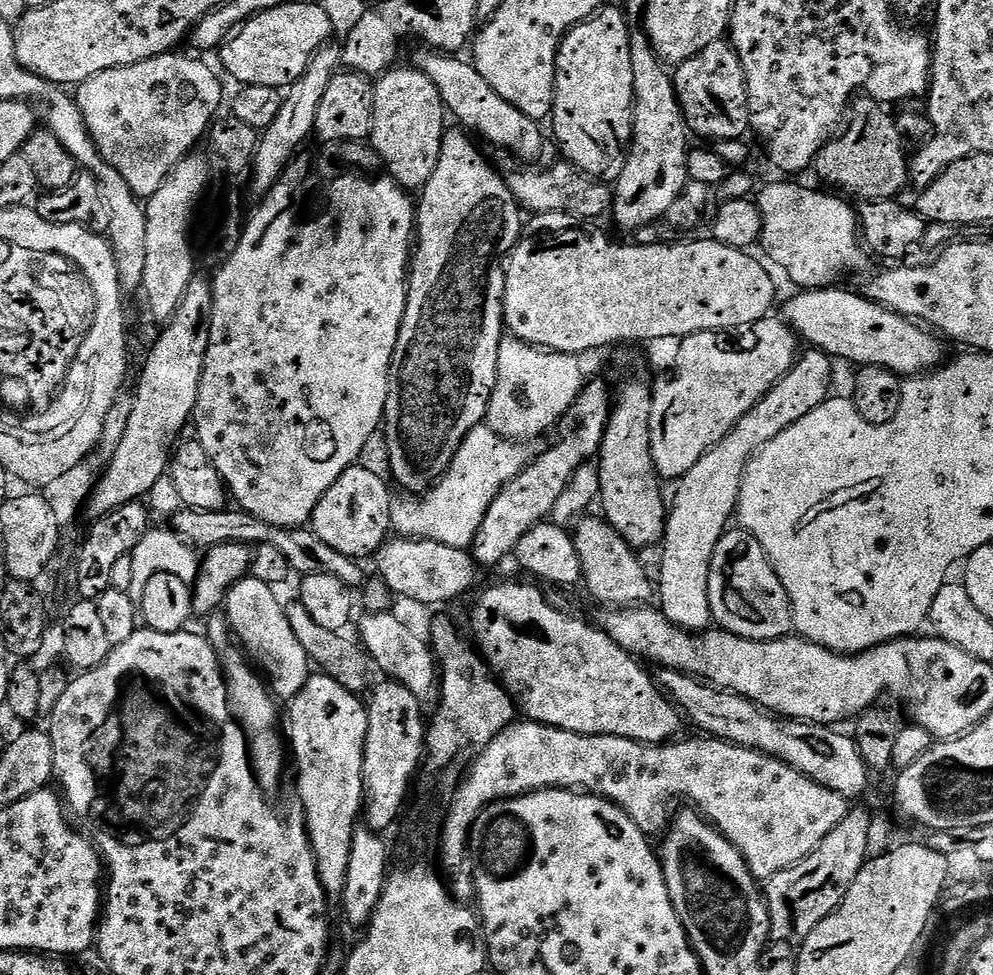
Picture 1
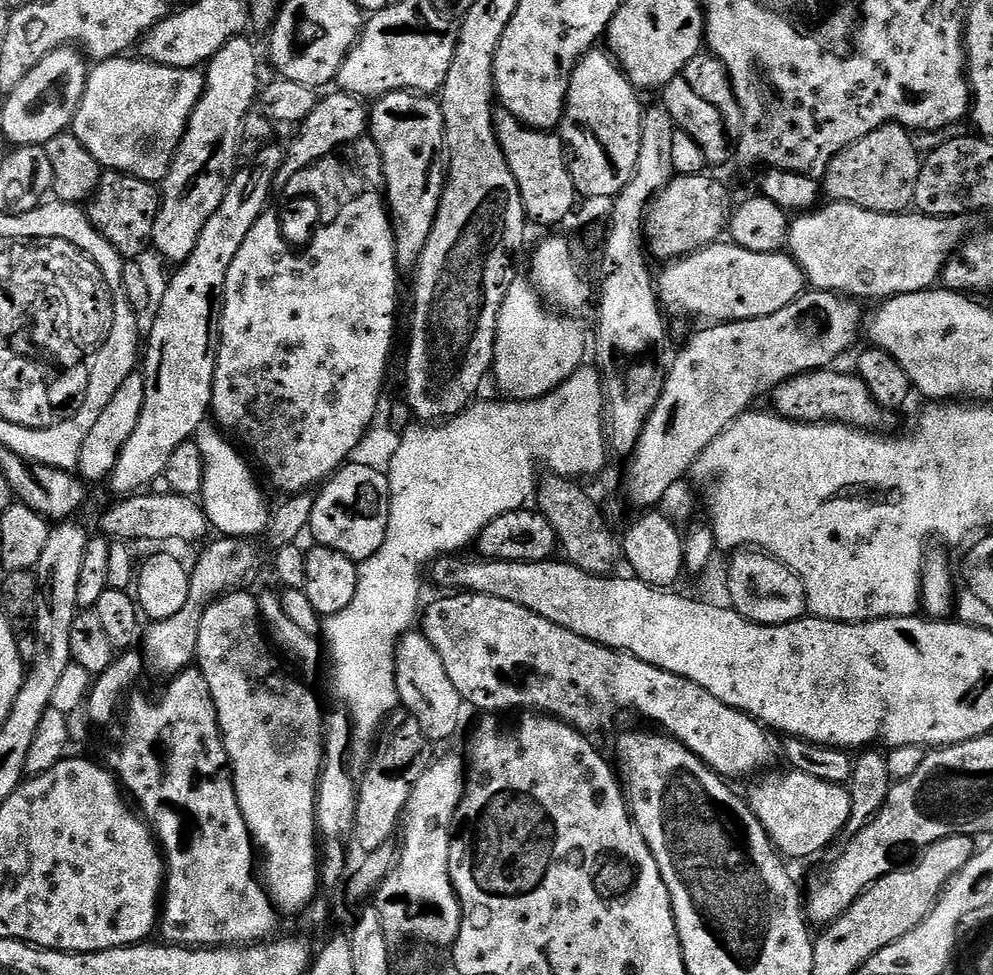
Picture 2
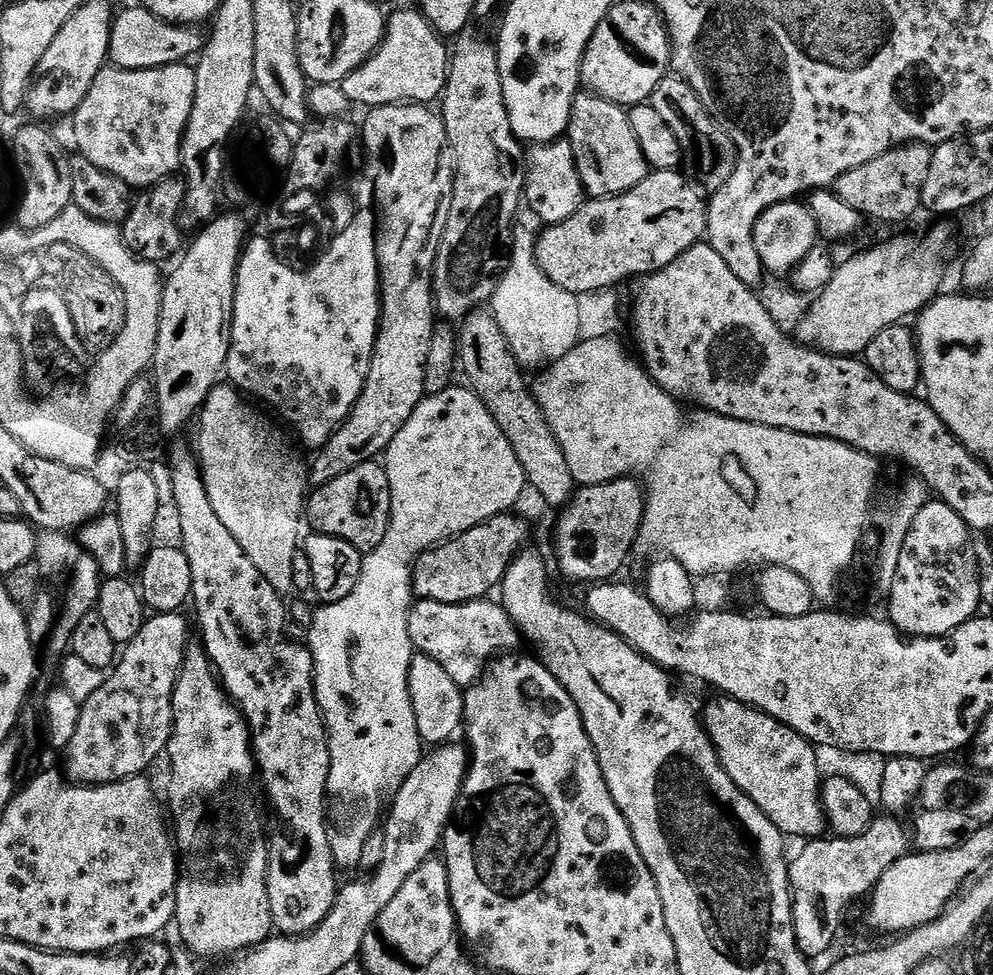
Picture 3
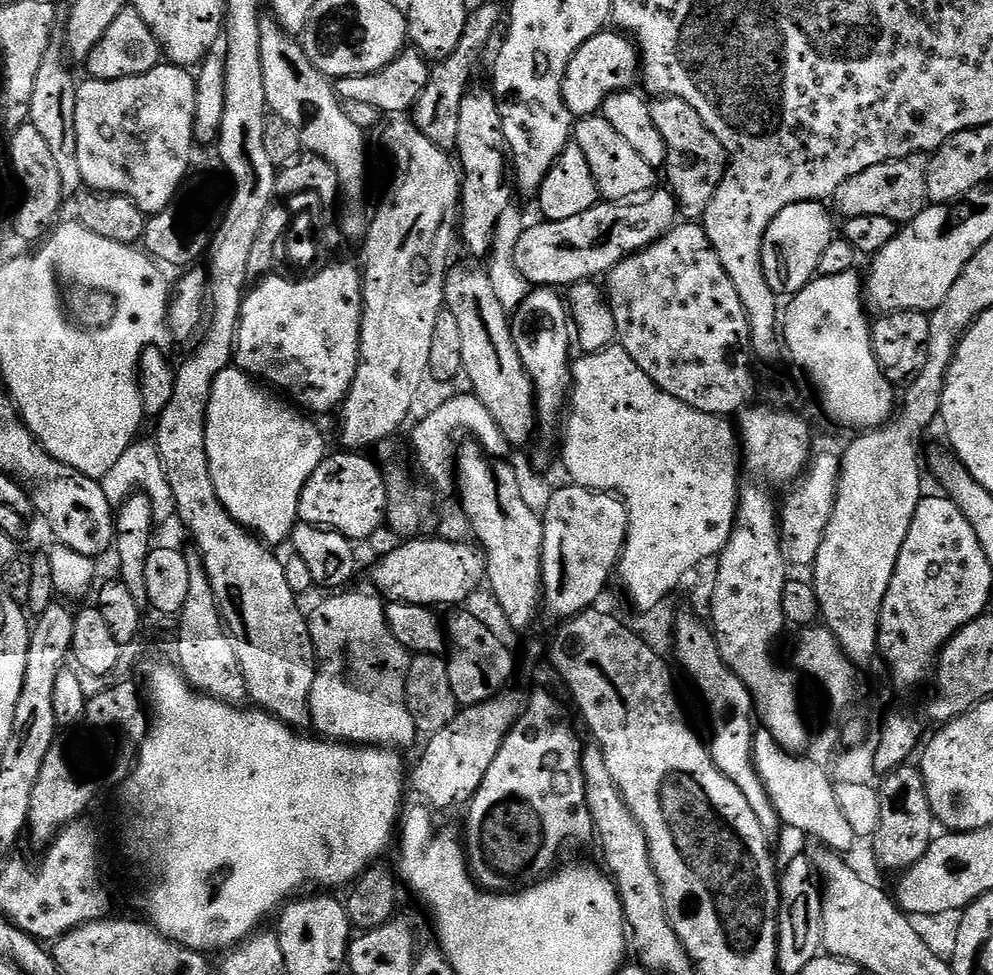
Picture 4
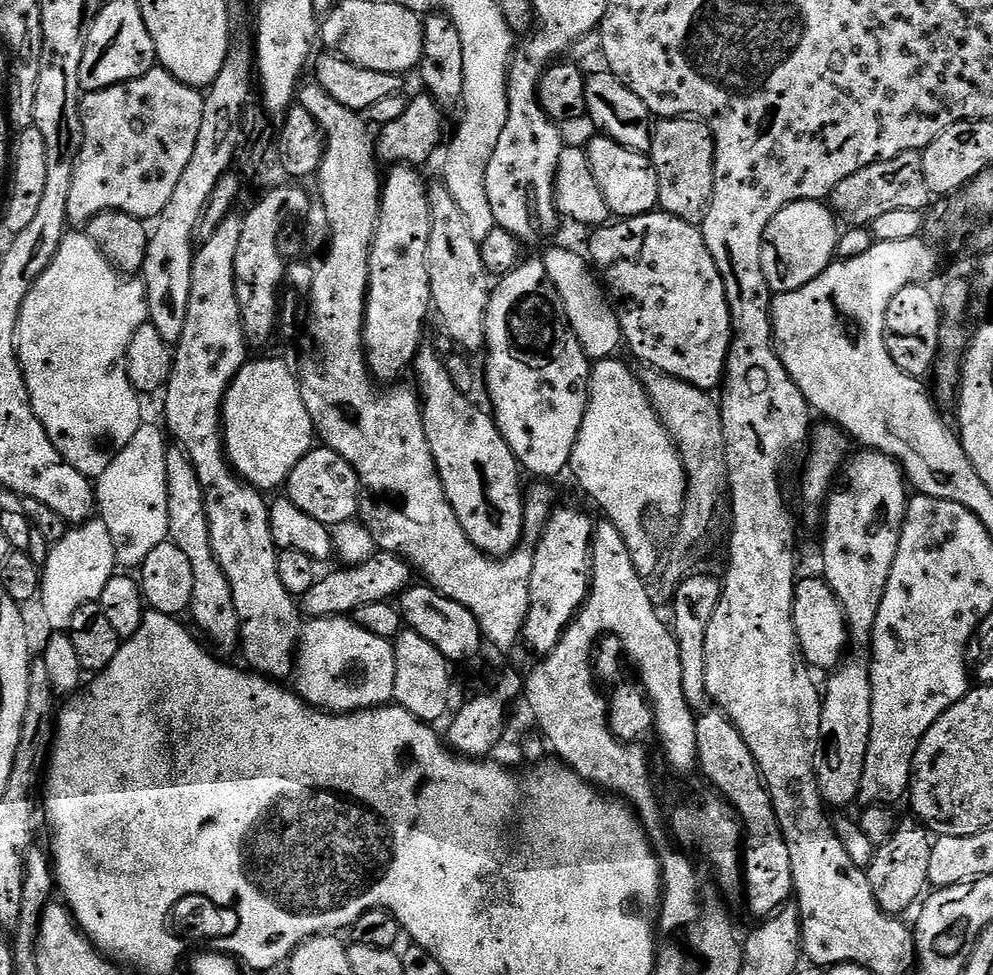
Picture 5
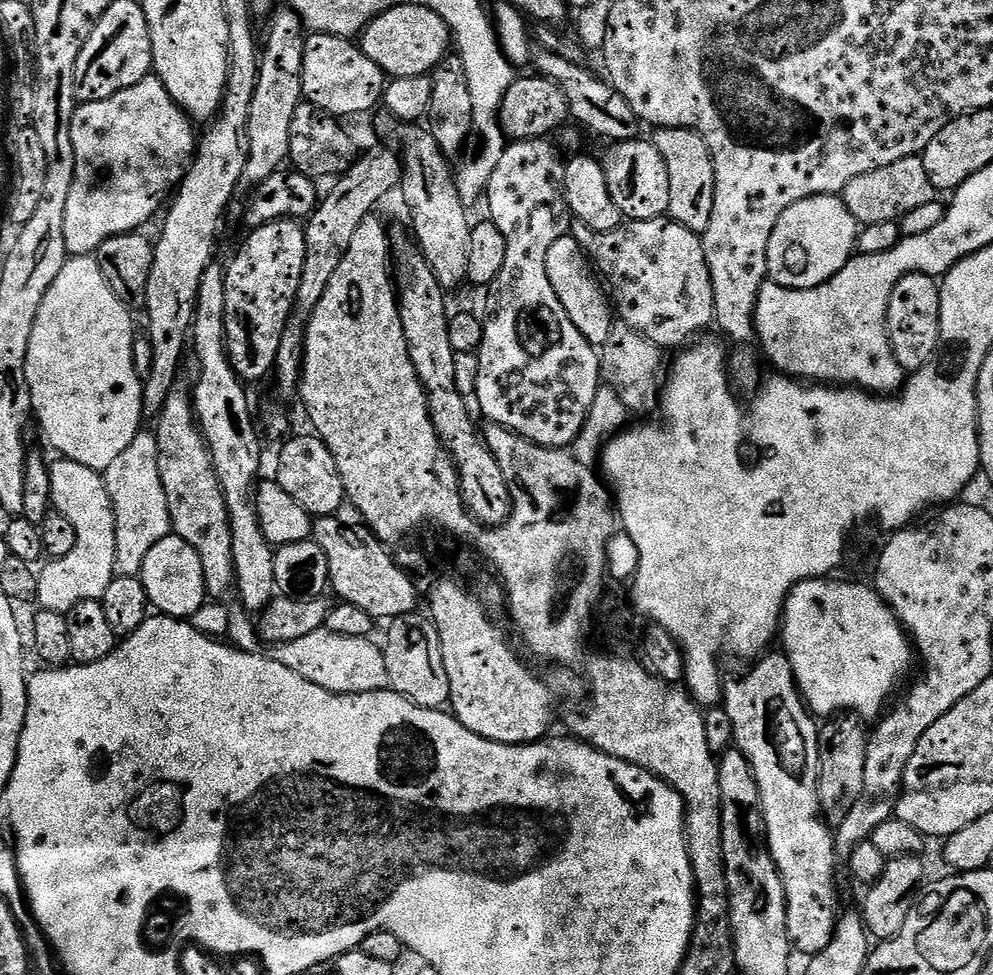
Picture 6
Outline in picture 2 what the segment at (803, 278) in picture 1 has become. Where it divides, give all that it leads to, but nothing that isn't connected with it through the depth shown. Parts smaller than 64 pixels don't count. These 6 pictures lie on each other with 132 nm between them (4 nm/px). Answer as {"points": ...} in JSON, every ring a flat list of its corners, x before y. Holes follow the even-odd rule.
{"points":[[828,202,799,213,789,223,786,248,815,291,834,292,860,302,883,302,902,294,929,291,941,279,944,263,969,235,968,223,967,216,922,216,915,210,907,214,875,212,853,204]]}

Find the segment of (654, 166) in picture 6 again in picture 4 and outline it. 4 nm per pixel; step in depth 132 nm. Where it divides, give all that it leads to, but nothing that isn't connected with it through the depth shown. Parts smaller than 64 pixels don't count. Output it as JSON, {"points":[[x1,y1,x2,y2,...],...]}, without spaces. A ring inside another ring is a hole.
{"points":[[603,115,577,119,574,124,574,143,582,150,582,154,586,154,586,162,590,162,590,174,594,174,594,182,605,201,628,202,633,198,643,197,657,187,657,169,652,168,650,162,646,162,646,158,642,158,642,154,638,154,634,146,630,146,630,142,626,142,626,138,622,138,622,134,618,134,618,130,614,130,614,126,610,126]]}

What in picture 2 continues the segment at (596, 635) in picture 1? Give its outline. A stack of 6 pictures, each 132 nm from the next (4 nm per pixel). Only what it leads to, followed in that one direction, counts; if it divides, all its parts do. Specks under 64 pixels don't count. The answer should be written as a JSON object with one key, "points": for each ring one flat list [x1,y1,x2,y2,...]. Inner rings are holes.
{"points":[[475,594,441,596,444,596,441,600,423,609,422,631,426,638,430,638,430,646,434,646,442,657,446,674,450,674,450,682,454,682,454,690,458,690,461,701,467,707,469,704,477,708,480,714,501,714,524,708,520,710,555,716,585,734,593,734,610,727,619,712,637,712,642,719,652,723,649,725,659,726,677,743,684,744,702,763,709,764,722,777,755,777,764,770,759,768,766,767,772,760,773,737,769,729,753,716,718,702,718,698,714,698,710,690,702,690,698,682,690,682,686,678,678,678,678,674,650,666,628,652,617,652,605,644,590,642,534,614,526,606]]}

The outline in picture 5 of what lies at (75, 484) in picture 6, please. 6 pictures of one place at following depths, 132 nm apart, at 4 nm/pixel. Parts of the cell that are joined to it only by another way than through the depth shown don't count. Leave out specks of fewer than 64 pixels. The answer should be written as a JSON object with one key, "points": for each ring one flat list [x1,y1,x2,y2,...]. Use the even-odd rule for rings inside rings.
{"points":[[90,518,82,525,69,529,57,544,47,549,48,561,42,564,42,579,38,604,44,607,49,629,71,629,74,614,82,606,99,601,106,582,117,571,115,546,102,520]]}

